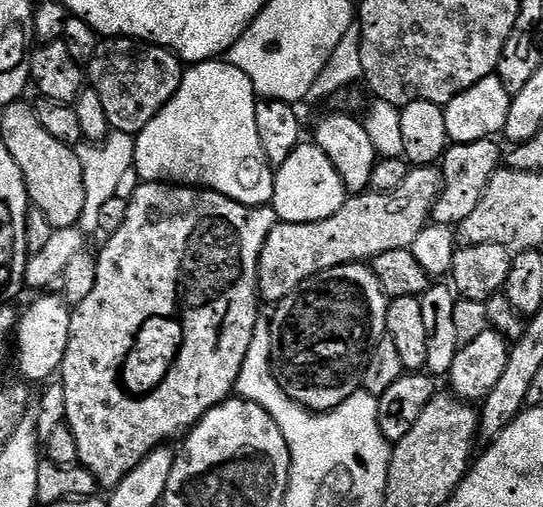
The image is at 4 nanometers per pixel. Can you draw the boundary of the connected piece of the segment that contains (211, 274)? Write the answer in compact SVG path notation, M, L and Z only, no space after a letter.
M140 182L138 186L139 188L129 195L128 213L125 215L124 224L109 235L103 252L98 252L97 285L93 285L85 301L74 304L69 325L71 336L61 368L61 382L65 389L65 423L66 426L71 426L71 435L75 438L75 451L79 454L78 462L85 469L89 469L89 473L95 475L100 488L103 489L118 487L119 482L131 470L137 468L143 459L148 458L152 451L162 448L166 444L163 443L166 439L178 440L184 433L190 432L195 424L200 423L205 413L212 411L218 403L227 402L235 389L235 376L240 361L247 356L251 334L261 318L259 311L261 255L256 244L260 242L268 226L266 217L258 215L255 207L237 206L231 199L226 199L224 195L218 195L215 191L169 183Z

